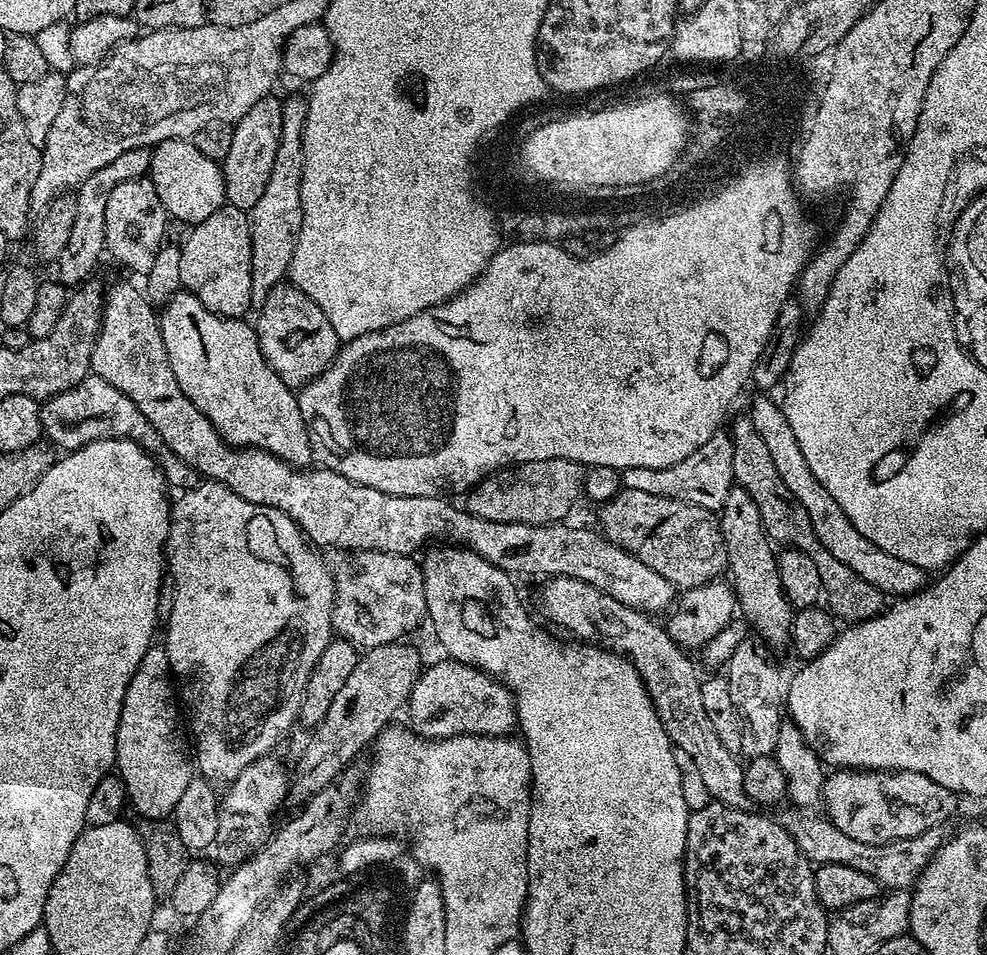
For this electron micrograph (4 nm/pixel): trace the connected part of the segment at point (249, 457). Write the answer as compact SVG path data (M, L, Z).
M116 284L112 289L107 289L104 316L100 319L100 333L92 351L92 372L101 376L106 382L110 382L114 390L122 390L122 394L126 394L126 398L130 398L130 402L134 402L134 406L138 406L138 410L146 414L150 426L154 426L167 451L173 452L179 460L189 464L201 477L224 484L230 490L234 490L234 494L246 498L246 502L282 510L299 526L305 537L321 549L345 552L374 550L382 554L412 556L415 548L423 549L433 542L447 541L444 539L449 536L452 539L449 541L453 545L479 556L485 565L500 568L505 574L521 572L524 576L540 576L539 578L573 576L582 582L590 582L590 586L598 590L609 592L618 602L645 614L657 614L656 612L664 614L673 607L674 585L666 578L662 578L658 570L650 570L646 562L638 562L638 558L634 558L618 545L611 544L599 531L571 528L568 522L559 524L490 522L486 518L478 518L470 514L463 507L455 508L454 505L447 504L444 496L386 494L382 490L374 490L374 486L362 486L323 466L301 470L282 462L280 458L261 448L229 446L218 434L210 418L206 418L206 414L202 414L202 410L198 410L198 406L194 406L190 398L186 398L182 386L178 386L174 378L174 370L170 366L170 358L166 354L166 346L162 342L157 309L147 295L141 289L139 292L132 284Z

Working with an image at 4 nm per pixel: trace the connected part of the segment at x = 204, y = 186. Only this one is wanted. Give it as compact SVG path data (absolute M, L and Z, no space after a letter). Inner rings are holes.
M170 139L153 147L148 179L169 217L188 226L205 221L227 203L221 165L199 153L189 139Z

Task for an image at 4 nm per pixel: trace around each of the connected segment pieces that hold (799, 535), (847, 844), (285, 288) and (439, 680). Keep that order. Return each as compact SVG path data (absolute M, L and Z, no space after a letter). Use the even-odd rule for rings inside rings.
M740 414L733 422L730 435L734 446L735 483L744 488L746 494L750 494L750 498L754 500L754 506L758 506L758 514L768 531L768 539L780 546L808 552L810 558L814 558L814 566L818 566L818 575L822 577L827 607L837 621L853 625L881 615L886 607L884 593L870 586L866 578L858 578L858 574L854 574L850 566L842 566L842 562L838 562L838 558L834 558L834 554L830 554L826 546L816 541L810 518L806 518L806 510L802 510L786 482L782 482L782 477L774 467L774 458L770 458L770 453L766 450L766 442L762 442L758 430L754 430L754 422L747 414Z
M792 810L792 813L789 814L788 817L782 820L784 828L789 832L790 835L794 838L794 842L798 846L798 850L801 854L809 860L813 865L819 866L821 864L837 864L838 866L854 866L854 870L862 870L862 874L870 874L870 878L874 878L874 882L878 882L880 884L881 889L884 890L908 890L915 885L919 875L923 872L925 866L932 860L932 857L936 855L936 852L939 850L940 845L944 843L946 836L940 828L931 828L928 832L923 832L922 834L918 834L914 838L902 838L901 840L892 840L889 844L867 844L866 842L858 842L855 838L849 838L848 835L842 834L842 830L838 830L835 826L832 825L832 821L823 818L821 816L812 816L816 814L809 814L807 811L804 810Z
M281 282L278 286L274 286L274 290L266 294L266 302L258 310L257 316L260 317L254 320L254 327L262 354L274 370L274 374L278 374L278 378L282 378L282 382L286 382L288 388L293 390L303 388L315 376L324 373L332 364L334 357L340 353L342 341L338 338L338 334L334 334L334 326L330 326L326 314L322 314L322 306L318 306L318 302L310 298L310 294L302 294L302 290L298 290L291 282Z
M443 658L437 664L432 664L423 669L406 705L406 713L412 719L411 731L417 736L429 740L444 740L447 736L507 736L517 727L516 701L512 693L500 683L493 680L487 672L479 668L463 664L451 658Z

